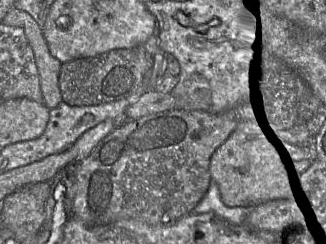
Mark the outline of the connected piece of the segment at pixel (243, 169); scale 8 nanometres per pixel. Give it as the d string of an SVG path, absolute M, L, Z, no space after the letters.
M244 125L232 132L212 154L209 162L210 182L215 182L220 199L227 207L252 207L268 201L294 203L291 167L291 155L273 140L268 131L259 126Z

